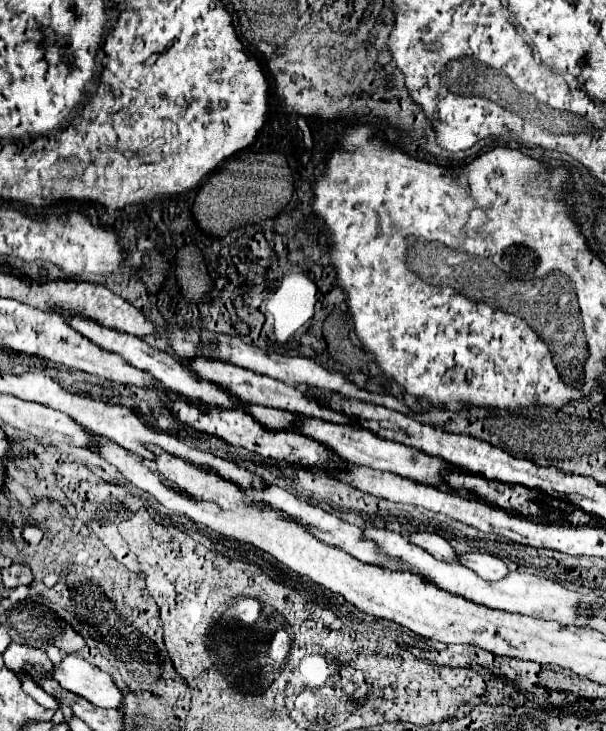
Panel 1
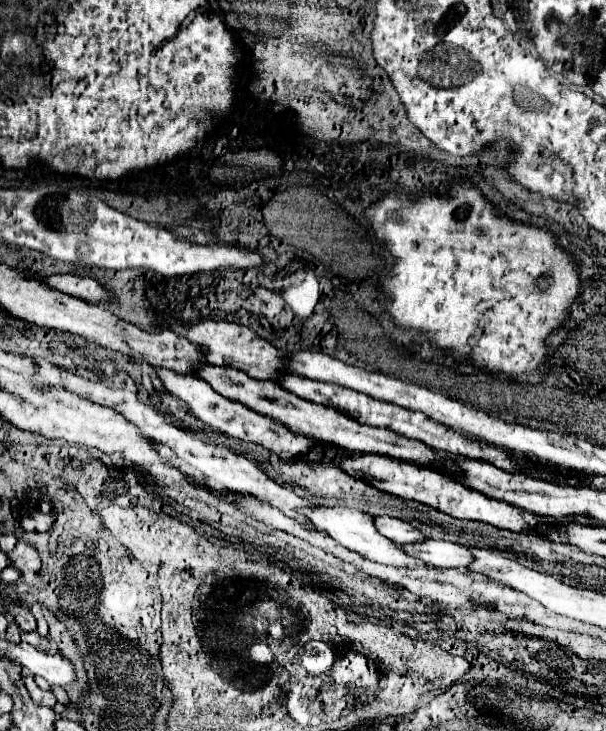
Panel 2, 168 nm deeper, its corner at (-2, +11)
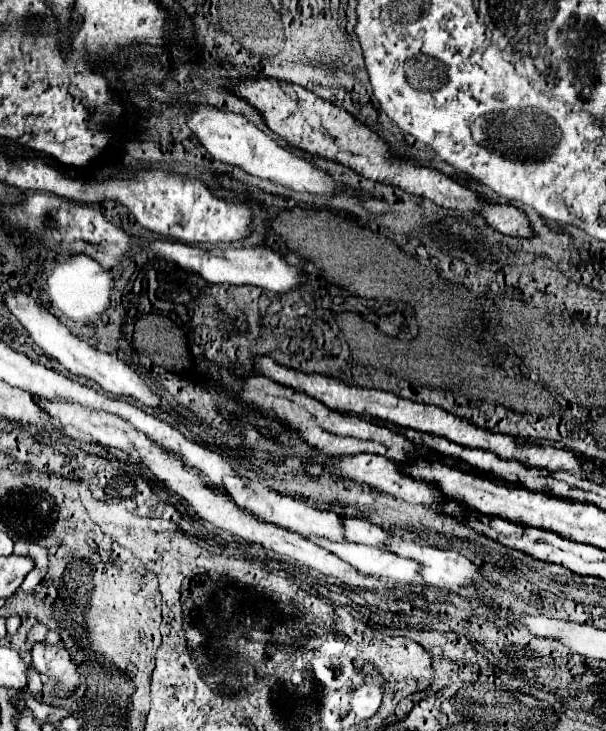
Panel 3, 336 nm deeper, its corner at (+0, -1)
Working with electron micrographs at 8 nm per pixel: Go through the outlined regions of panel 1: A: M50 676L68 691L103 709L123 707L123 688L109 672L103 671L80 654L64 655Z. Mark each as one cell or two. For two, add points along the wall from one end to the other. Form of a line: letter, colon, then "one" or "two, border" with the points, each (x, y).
A: one

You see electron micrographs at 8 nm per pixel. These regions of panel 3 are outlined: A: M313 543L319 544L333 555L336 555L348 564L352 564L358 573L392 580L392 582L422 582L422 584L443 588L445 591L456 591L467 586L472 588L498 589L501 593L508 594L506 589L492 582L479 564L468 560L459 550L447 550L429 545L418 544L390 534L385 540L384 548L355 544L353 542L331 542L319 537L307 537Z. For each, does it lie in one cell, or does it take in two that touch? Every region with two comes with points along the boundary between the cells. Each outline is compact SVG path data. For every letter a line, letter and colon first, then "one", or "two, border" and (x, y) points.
A: two, border (384, 548), (394, 551), (405, 558), (414, 559), (421, 566), (420, 578), (422, 581)

